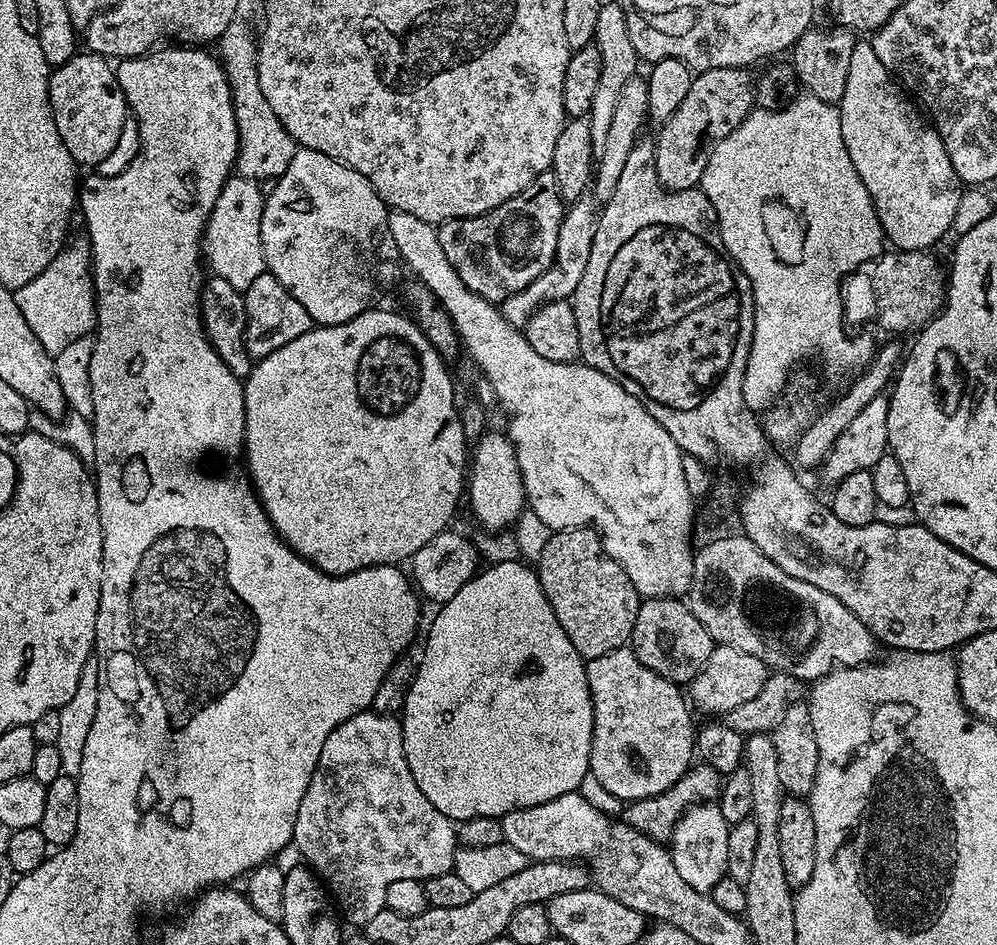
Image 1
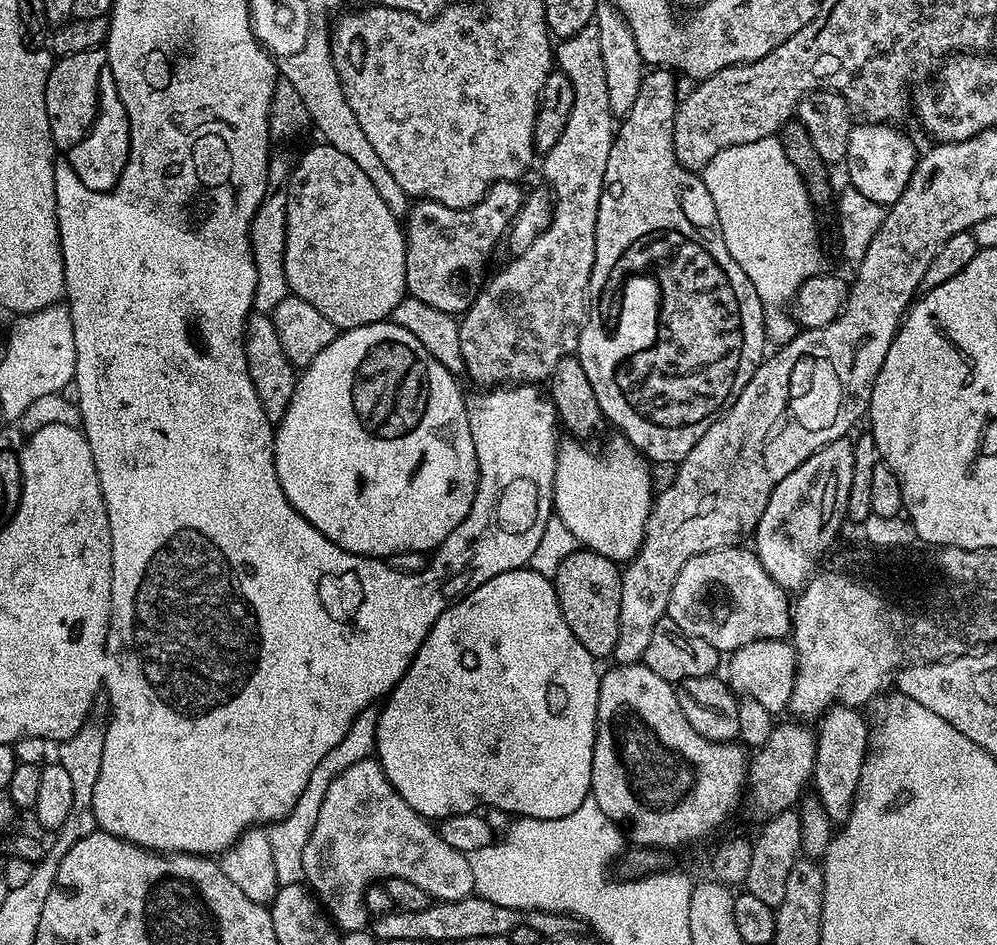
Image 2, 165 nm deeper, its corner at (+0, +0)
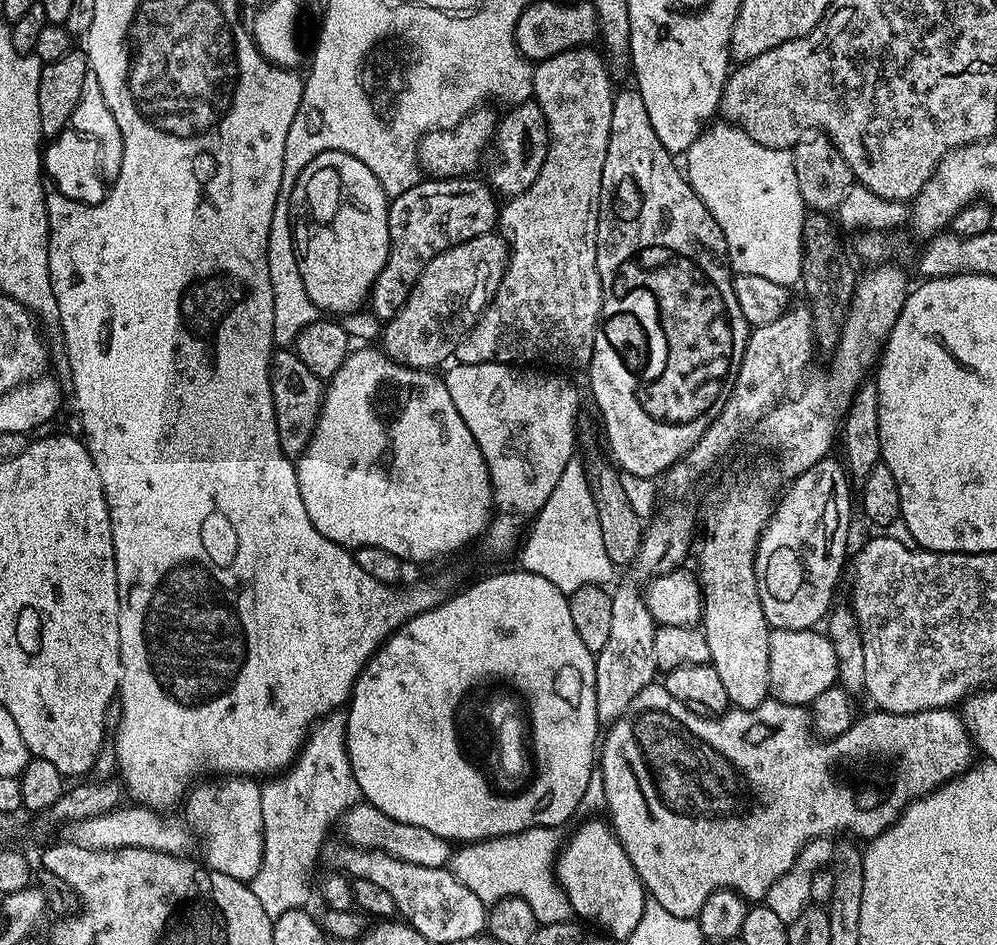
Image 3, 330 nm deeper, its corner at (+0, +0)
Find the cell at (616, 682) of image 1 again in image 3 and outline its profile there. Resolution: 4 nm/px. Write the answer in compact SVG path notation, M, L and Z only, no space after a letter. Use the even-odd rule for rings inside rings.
M653 682L648 685L646 690L642 690L642 694L638 694L638 698L634 698L634 702L630 702L627 712L624 713L620 719L615 720L612 725L607 729L608 737L603 737L602 747L598 752L598 770L604 779L604 802L606 805L606 812L609 812L610 823L622 842L628 857L636 872L643 882L647 895L651 897L655 903L660 904L666 910L670 910L670 914L674 914L678 918L686 918L691 920L699 917L701 910L704 908L705 902L710 899L715 892L720 891L722 888L731 888L733 892L739 892L745 900L749 902L760 902L767 897L768 891L774 886L774 882L778 882L778 878L782 878L782 874L786 874L790 869L796 867L797 859L801 852L804 851L805 846L810 841L817 838L836 838L839 832L849 832L852 836L861 836L864 842L871 842L876 836L881 836L884 831L892 827L896 820L904 813L904 809L912 803L913 800L919 800L928 795L930 792L935 792L937 788L947 784L949 780L955 780L957 776L961 775L973 763L972 752L974 753L974 745L972 737L968 734L968 727L965 726L961 713L953 710L951 707L946 708L931 708L925 712L912 712L909 716L902 714L894 714L893 712L881 712L879 710L872 710L869 716L864 716L855 721L850 731L842 733L841 736L833 736L828 739L821 738L814 731L812 726L812 717L807 707L798 704L784 704L782 701L775 698L764 700L756 708L737 708L733 707L731 710L724 713L722 716L699 716L690 710L686 710L686 706L682 706L682 702L678 702L678 698L674 698L668 691L663 688L659 683Z

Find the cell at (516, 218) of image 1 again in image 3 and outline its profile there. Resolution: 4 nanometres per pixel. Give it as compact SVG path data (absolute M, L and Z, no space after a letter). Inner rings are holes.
M424 178L402 194L391 197L388 205L388 257L386 266L372 283L370 311L382 322L399 312L408 300L412 287L419 282L422 270L435 256L482 234L498 224L498 196L483 179Z

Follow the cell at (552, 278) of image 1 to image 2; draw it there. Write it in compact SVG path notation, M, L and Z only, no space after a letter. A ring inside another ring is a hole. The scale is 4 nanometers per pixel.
M587 24L578 34L563 37L554 48L554 64L570 78L574 86L574 106L566 118L562 138L543 157L544 176L548 179L554 201L552 221L544 233L534 238L530 250L519 253L484 287L476 292L476 301L459 321L461 356L464 372L476 386L511 386L547 381L558 361L575 353L588 307L588 283L596 253L596 219L598 202L606 174L606 158L614 139L614 117L610 97L606 95L606 69L602 67L602 50L598 43L598 26Z

